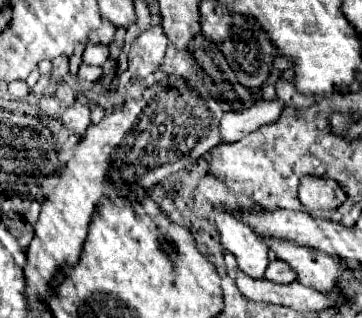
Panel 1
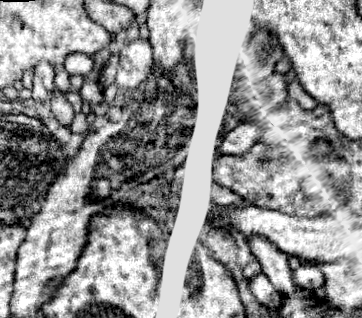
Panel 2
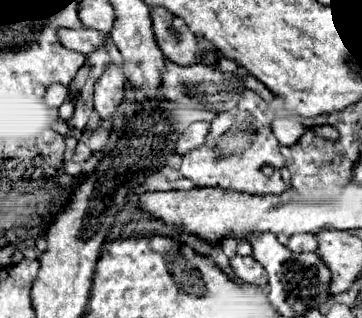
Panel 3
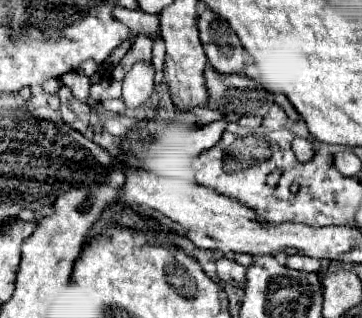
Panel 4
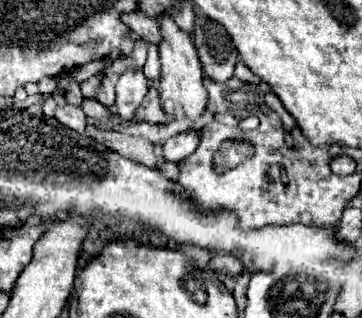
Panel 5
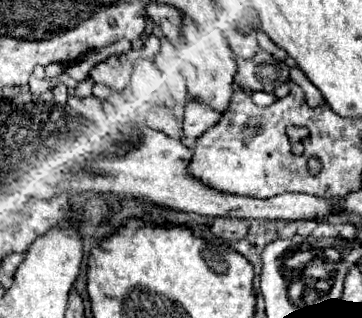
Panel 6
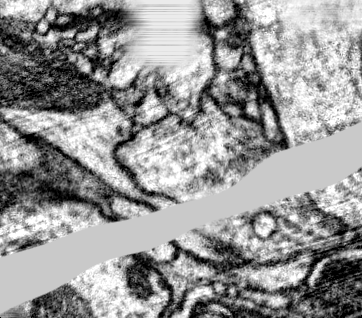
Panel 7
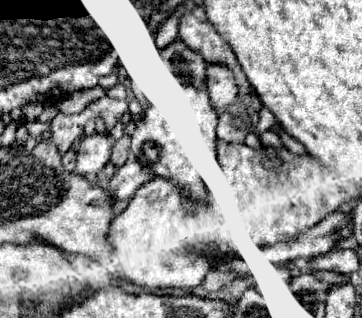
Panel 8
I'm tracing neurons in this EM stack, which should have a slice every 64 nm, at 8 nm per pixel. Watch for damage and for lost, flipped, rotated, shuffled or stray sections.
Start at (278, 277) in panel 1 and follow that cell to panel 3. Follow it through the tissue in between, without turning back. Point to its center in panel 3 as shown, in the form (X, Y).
(303, 244)

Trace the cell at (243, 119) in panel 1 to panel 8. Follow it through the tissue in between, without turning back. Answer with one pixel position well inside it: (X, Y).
(132, 176)

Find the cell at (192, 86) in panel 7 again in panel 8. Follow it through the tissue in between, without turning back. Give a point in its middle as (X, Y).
(165, 141)

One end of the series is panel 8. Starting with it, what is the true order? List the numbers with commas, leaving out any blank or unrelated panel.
8, 7, 6, 5, 4, 3, 2, 1

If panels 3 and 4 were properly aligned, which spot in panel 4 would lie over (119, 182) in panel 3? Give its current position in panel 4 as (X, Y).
(131, 163)

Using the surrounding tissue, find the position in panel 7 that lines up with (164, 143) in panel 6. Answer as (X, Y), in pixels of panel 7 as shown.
(118, 118)

